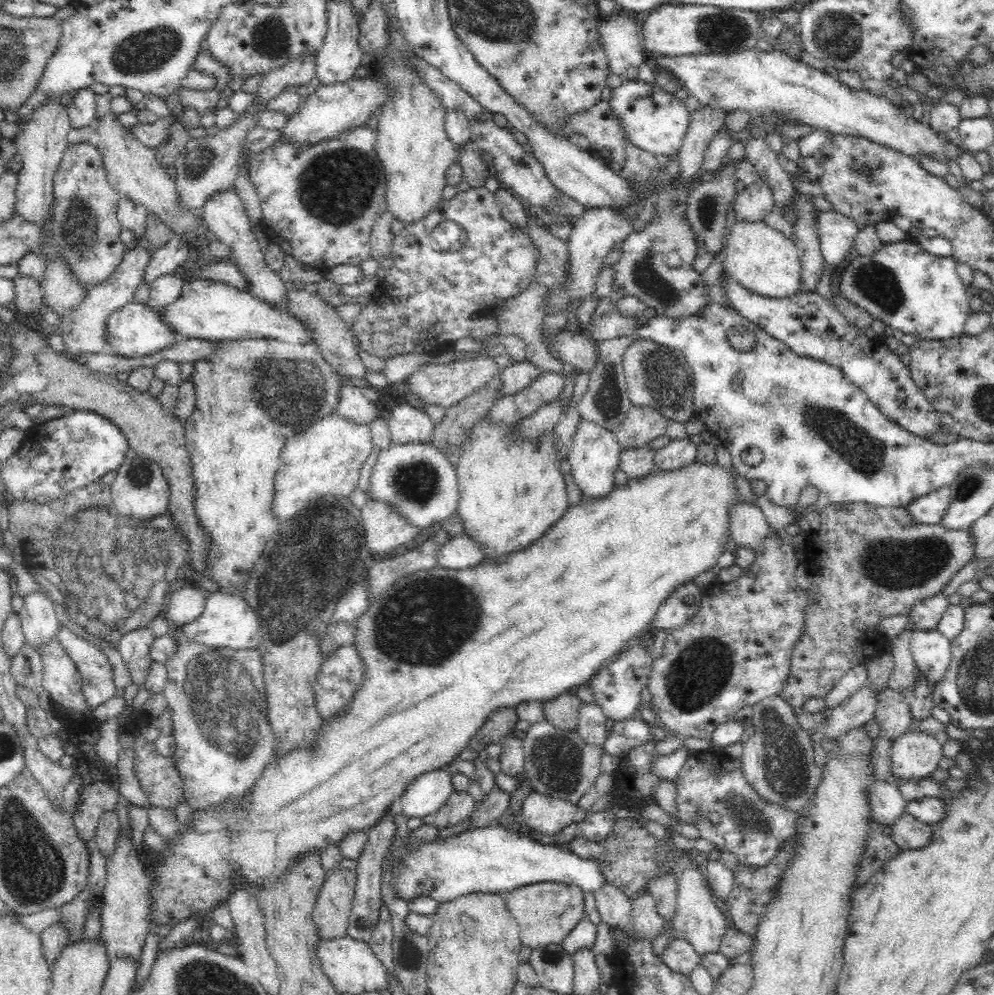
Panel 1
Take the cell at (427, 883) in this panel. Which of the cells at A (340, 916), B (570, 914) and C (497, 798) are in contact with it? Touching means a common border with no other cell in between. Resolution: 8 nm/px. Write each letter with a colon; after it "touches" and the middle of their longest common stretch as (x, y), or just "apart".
A: apart
B: touches (546, 881)
C: touches (480, 827)

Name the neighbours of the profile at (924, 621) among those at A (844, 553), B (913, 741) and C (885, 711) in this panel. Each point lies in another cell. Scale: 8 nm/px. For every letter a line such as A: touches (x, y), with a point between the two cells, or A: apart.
A: touches (921, 599)
B: apart
C: apart

